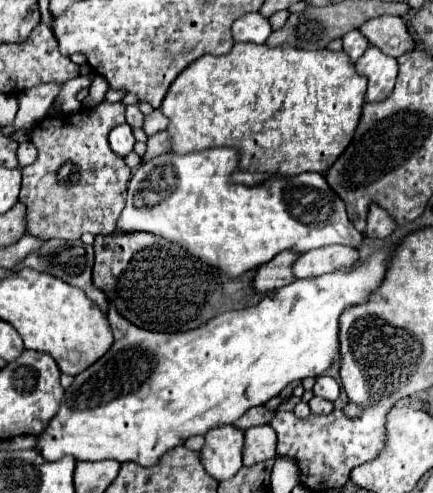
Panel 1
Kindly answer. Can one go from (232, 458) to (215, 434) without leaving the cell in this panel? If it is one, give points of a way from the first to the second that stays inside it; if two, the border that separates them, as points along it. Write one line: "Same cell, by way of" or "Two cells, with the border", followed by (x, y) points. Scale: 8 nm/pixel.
Same cell, by way of (223, 444)

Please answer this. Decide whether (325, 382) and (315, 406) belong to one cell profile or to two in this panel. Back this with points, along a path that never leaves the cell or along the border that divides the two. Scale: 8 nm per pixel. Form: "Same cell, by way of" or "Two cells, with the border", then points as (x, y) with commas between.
Two cells, with the border (315, 396), (320, 396), (324, 399), (333, 402)

